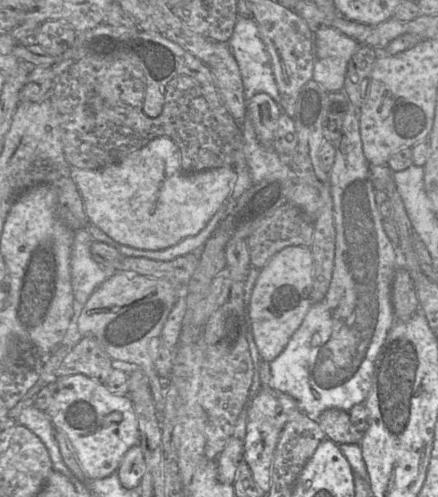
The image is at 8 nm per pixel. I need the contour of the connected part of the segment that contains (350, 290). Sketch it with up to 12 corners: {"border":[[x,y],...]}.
{"border":[[359,110],[329,179],[329,289],[270,362],[318,420],[364,404],[395,323]]}

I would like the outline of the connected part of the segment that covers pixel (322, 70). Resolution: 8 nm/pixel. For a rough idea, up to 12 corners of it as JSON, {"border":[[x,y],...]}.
{"border":[[334,27],[318,28],[312,79],[343,90],[360,44]]}

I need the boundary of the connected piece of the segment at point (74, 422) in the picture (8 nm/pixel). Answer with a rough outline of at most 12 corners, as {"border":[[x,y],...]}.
{"border":[[58,377],[45,413],[85,476],[116,472],[140,440],[130,397]]}

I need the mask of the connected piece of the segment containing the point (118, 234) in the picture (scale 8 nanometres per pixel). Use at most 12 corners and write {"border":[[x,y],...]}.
{"border":[[168,136],[74,168],[89,223],[162,250],[227,201],[233,167],[186,173]]}

